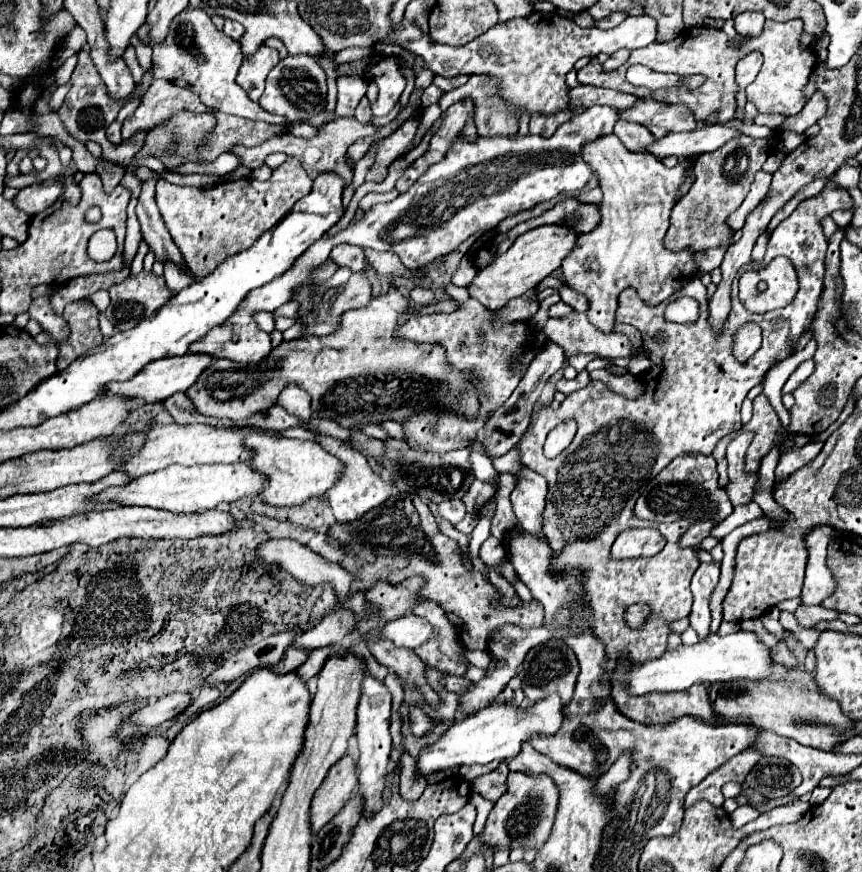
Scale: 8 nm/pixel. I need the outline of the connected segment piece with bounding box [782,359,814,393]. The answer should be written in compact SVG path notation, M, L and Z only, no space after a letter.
M808 359L808 361L800 363L800 365L796 367L796 371L788 377L788 381L786 381L786 385L784 385L782 393L792 393L800 383L804 383L804 381L808 379L808 375L810 375L812 371L814 371L814 361L812 361L812 359Z

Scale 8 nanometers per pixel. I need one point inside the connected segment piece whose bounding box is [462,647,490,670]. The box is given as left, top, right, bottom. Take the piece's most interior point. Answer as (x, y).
(477, 658)

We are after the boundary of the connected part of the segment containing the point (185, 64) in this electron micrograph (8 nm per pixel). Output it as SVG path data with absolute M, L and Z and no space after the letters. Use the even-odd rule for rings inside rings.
M182 11L174 21L170 35L164 43L158 47L152 47L154 51L154 77L166 79L170 83L176 83L180 87L192 89L196 95L200 95L202 103L210 109L218 109L222 113L246 117L246 119L262 119L268 123L286 123L284 117L272 115L264 111L258 103L250 101L246 91L236 83L236 73L242 63L242 51L240 43L226 37L222 31L214 27L210 17L200 11Z

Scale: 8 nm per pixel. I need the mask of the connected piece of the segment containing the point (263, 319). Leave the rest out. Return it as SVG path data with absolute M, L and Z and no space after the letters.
M258 313L254 319L258 321L258 327L262 331L266 331L266 333L274 331L274 315L272 313Z

